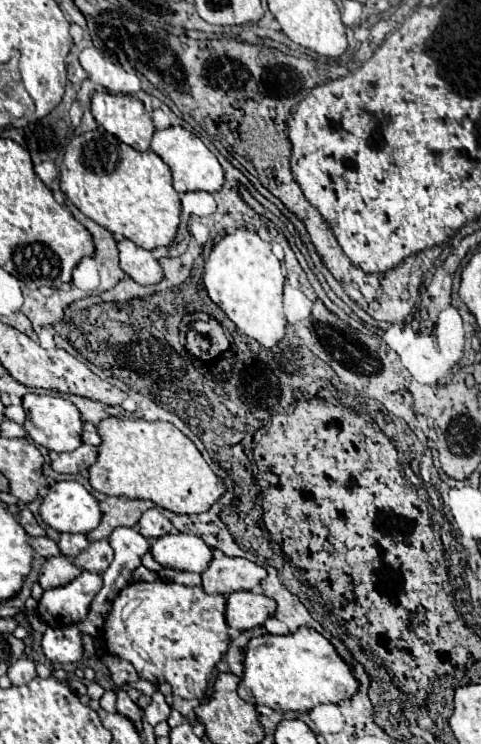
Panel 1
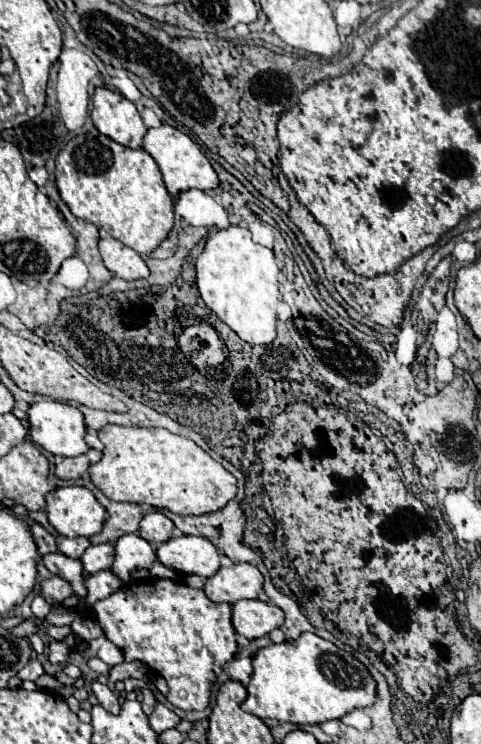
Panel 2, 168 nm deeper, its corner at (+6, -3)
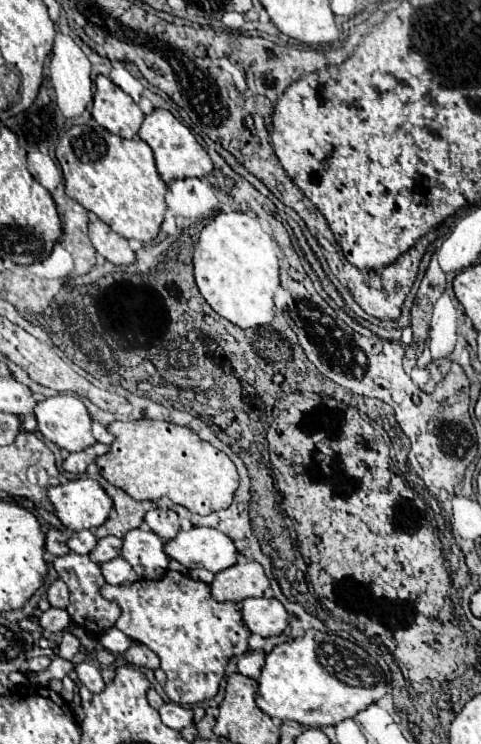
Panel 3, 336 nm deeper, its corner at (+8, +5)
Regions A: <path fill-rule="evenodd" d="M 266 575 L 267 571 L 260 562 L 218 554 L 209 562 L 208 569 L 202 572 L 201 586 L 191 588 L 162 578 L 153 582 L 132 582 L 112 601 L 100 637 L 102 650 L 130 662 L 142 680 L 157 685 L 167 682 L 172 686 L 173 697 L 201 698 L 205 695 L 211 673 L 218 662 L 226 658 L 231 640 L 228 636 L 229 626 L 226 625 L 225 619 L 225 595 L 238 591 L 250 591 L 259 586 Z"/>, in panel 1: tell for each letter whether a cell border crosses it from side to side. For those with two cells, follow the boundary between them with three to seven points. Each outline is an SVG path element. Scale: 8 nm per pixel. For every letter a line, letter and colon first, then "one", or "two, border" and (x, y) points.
A: two, border (200, 587), (207, 593), (221, 593), (224, 595)

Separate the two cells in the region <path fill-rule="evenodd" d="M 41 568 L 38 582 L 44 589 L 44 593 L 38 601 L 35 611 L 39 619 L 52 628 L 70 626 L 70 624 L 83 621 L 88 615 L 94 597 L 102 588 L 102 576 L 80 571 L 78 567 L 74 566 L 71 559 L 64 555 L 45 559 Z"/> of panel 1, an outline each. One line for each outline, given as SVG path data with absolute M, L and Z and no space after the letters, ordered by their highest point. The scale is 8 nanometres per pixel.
M64 555L45 559L41 568L38 582L44 590L64 586L82 574L71 559Z
M82 571L72 582L44 590L35 612L44 624L52 628L83 621L102 585L100 574Z

